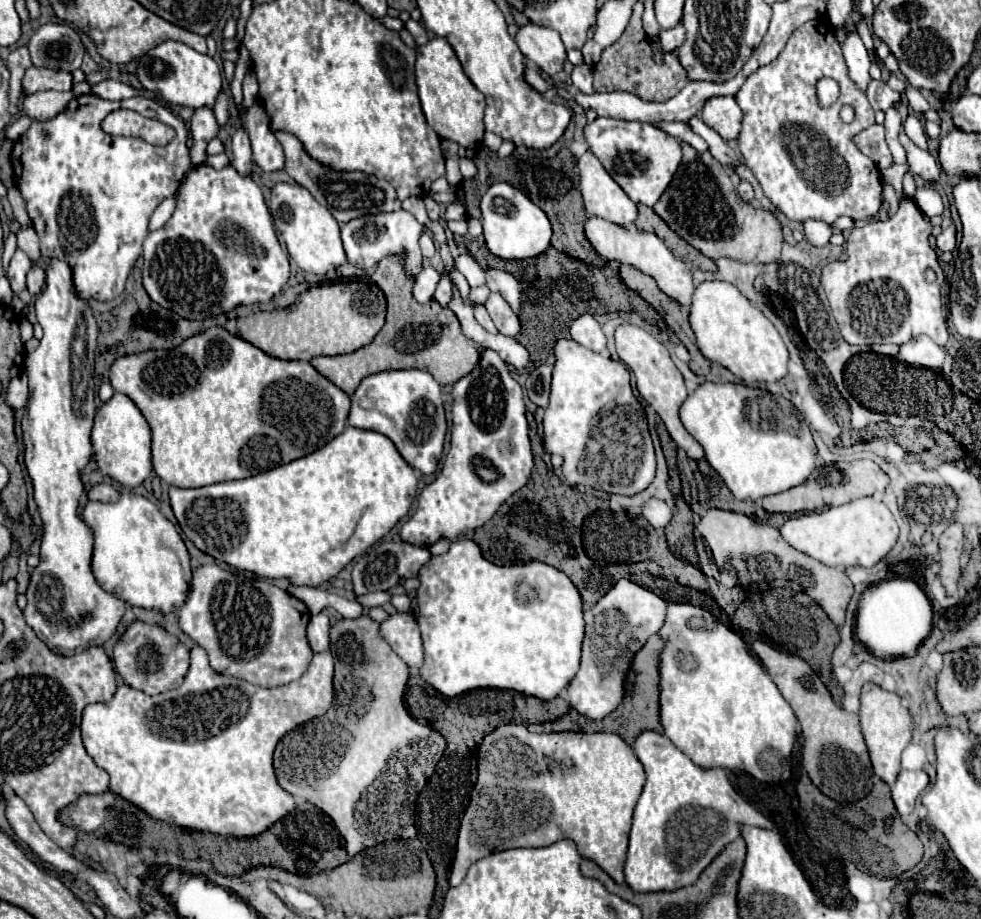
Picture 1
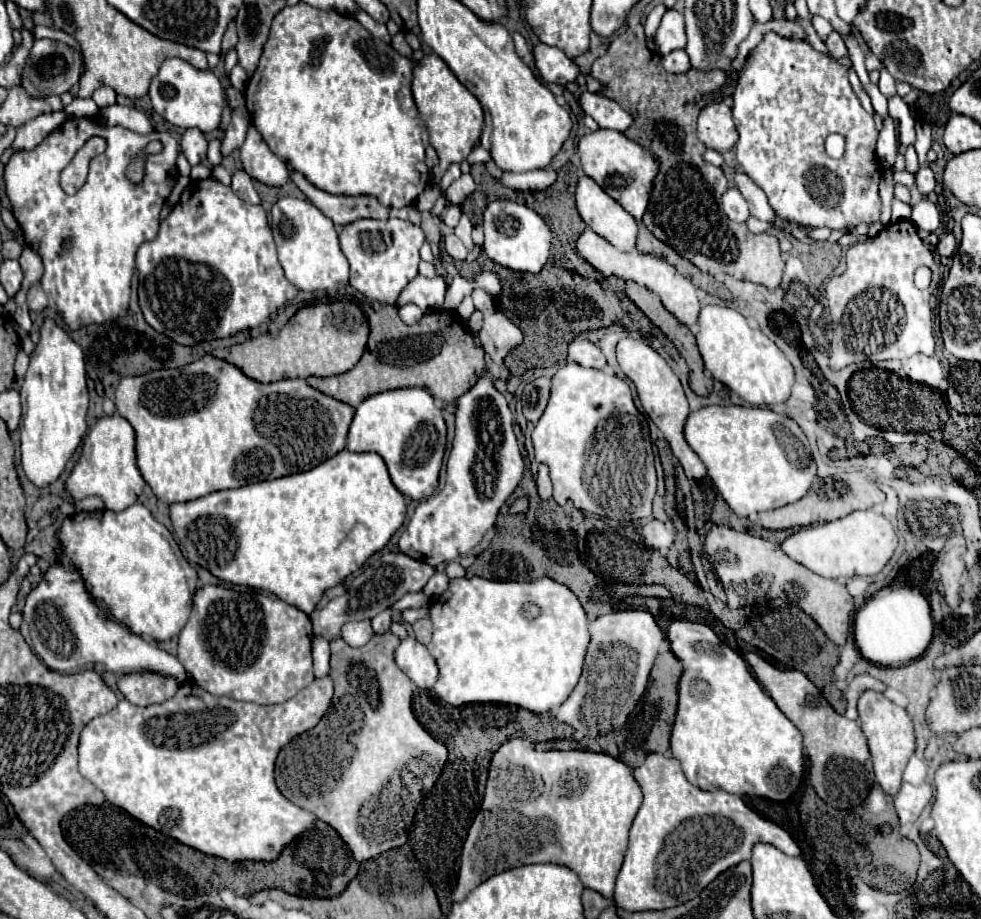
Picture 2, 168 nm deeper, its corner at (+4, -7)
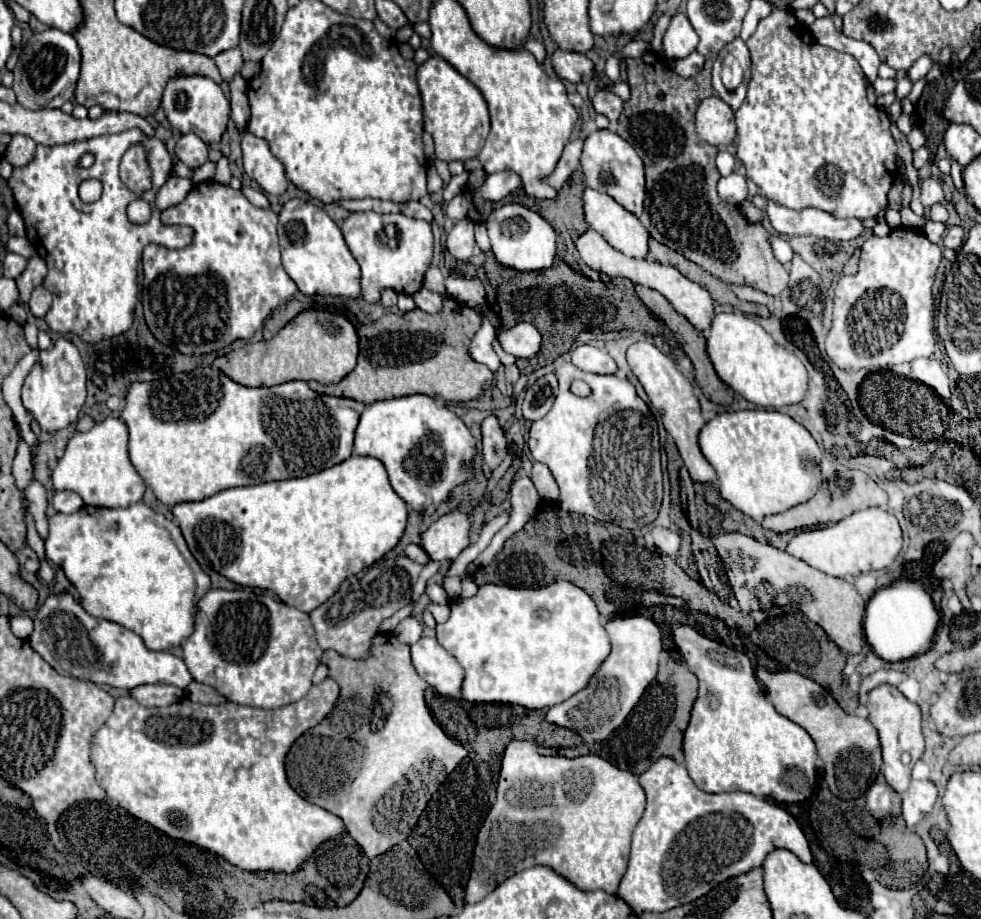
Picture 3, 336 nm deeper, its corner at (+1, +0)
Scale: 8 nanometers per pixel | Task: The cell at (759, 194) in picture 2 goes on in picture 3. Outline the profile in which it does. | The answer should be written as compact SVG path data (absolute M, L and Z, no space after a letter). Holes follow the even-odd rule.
M762 195L754 197L754 205L766 209L772 227L782 235L812 235L830 241L850 241L866 233L862 219L836 219L820 209L794 211L780 207Z

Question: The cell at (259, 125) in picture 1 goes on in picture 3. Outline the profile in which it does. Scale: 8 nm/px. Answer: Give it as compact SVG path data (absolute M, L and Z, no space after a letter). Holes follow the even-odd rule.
M244 133L242 137L242 155L244 155L244 171L250 179L254 179L262 191L270 195L282 195L288 189L288 179L282 163L270 153L270 147L264 139Z

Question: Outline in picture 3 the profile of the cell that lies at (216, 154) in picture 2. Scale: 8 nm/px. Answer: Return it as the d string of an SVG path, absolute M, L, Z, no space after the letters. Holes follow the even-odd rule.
M204 163L202 167L198 167L194 173L192 173L192 177L190 177L190 181L192 181L192 185L198 185L198 183L204 183L204 181L210 181L214 177L214 163Z

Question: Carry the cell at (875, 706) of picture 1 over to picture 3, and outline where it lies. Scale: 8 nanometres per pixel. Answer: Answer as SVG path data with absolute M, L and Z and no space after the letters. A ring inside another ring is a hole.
M878 685L876 689L872 689L868 693L868 703L866 703L868 711L870 711L870 721L872 725L878 729L880 733L880 743L882 743L882 757L884 757L884 765L882 765L882 773L886 777L886 783L898 791L904 793L910 785L910 771L914 767L914 763L922 757L924 753L924 735L920 729L922 723L922 715L920 715L920 707L912 701L908 701L894 685ZM904 755L910 755L910 761L904 759Z

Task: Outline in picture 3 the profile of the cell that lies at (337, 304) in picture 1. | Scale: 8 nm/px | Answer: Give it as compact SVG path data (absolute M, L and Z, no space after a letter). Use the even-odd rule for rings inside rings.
M304 311L294 321L290 321L272 341L268 343L260 341L250 347L246 345L242 349L236 349L228 357L218 357L212 363L212 367L216 367L226 377L244 387L274 387L286 381L312 381L312 379L322 385L330 385L330 383L340 383L356 367L356 357L358 357L358 335L354 325L346 317L328 311Z

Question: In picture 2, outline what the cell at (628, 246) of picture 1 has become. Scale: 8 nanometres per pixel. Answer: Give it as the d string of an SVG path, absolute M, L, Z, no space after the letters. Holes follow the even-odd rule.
M587 228L579 240L577 240L577 252L595 268L599 270L603 276L619 276L623 280L633 280L639 286L651 288L663 302L663 306L683 324L693 326L697 322L697 314L701 308L701 302L697 298L697 288L691 284L691 280L687 280L685 276L681 276L675 266L667 264L663 258L657 258L653 254L641 254L637 250L633 252L621 252L615 246L611 246L603 236L599 236L597 232L593 232L591 228Z

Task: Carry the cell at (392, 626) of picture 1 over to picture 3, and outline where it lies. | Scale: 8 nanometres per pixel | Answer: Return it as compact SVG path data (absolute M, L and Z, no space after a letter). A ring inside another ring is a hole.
M422 637L412 647L412 663L418 675L440 695L460 699L464 669L460 663L432 637Z

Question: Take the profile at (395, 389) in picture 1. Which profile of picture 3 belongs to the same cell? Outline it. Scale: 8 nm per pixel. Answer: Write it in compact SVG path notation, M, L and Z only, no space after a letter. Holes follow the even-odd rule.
M410 395L398 399L376 401L368 405L360 417L354 455L376 457L384 463L392 489L422 517L432 515L450 499L454 487L468 481L466 465L476 461L476 439L446 405L438 405L434 397Z

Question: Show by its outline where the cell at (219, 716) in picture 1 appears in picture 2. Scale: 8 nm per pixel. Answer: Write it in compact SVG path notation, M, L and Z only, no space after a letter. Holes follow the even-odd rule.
M329 676L323 678L315 678L309 686L305 686L303 690L299 690L291 700L283 702L283 704L271 704L271 706L261 706L255 702L239 702L227 696L213 696L207 690L203 690L199 684L195 684L191 678L179 686L177 694L163 702L163 704L153 704L153 706L133 706L127 700L121 700L111 712L93 718L81 732L81 742L79 742L79 772L91 780L103 794L105 800L111 802L117 808L127 810L133 818L141 820L143 824L159 830L165 836L171 836L175 840L179 840L181 844L187 844L191 848L197 848L205 854L213 854L219 856L223 860L275 860L275 856L279 856L279 848L283 848L283 844L289 844L295 836L307 832L311 828L311 824L315 822L315 816L299 806L295 806L293 802L289 802L275 786L275 778L273 778L273 768L275 768L275 758L279 754L279 750L297 734L313 728L323 714L327 712L329 704L333 698L333 682Z

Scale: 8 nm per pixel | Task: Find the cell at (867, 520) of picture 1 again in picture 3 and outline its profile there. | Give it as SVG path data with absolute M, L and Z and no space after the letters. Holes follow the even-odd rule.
M880 507L856 511L834 525L804 529L786 547L790 555L806 561L810 567L842 579L856 577L860 573L876 569L886 569L888 565L892 565L900 549L902 549L902 529L898 525L898 519Z

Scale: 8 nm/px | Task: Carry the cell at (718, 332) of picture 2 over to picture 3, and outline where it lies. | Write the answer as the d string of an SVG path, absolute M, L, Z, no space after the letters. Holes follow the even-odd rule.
M720 313L712 321L708 333L708 355L718 377L746 401L764 407L780 409L796 405L808 389L808 373L804 363L780 347L754 319L744 313Z

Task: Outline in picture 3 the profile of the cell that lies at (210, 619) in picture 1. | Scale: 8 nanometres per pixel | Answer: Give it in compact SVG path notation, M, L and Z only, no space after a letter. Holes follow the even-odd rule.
M210 589L198 603L196 631L182 649L194 681L218 689L228 701L260 709L302 699L312 687L310 679L322 655L308 613L242 589Z

